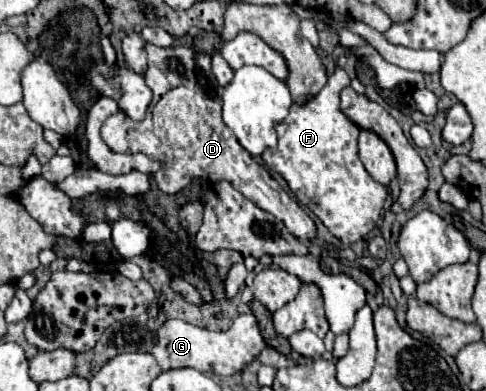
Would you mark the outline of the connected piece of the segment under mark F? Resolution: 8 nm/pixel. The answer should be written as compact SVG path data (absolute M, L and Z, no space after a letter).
M336 67L320 93L302 105L292 103L290 113L276 127L278 145L266 149L262 159L286 179L296 199L304 203L342 245L352 245L376 227L388 187L378 185L358 157L360 127L340 109L340 91L346 85L350 85L350 77L342 67Z

